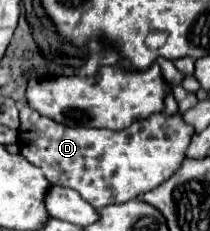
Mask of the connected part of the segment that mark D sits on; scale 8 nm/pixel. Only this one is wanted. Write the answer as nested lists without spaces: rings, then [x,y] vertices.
[[[24,106],[20,110],[18,148],[28,162],[44,170],[44,176],[52,184],[76,190],[86,202],[100,210],[110,204],[134,200],[176,174],[186,158],[192,136],[194,128],[182,118],[180,110],[172,116],[164,110],[154,112],[124,130],[96,130],[64,126]]]

